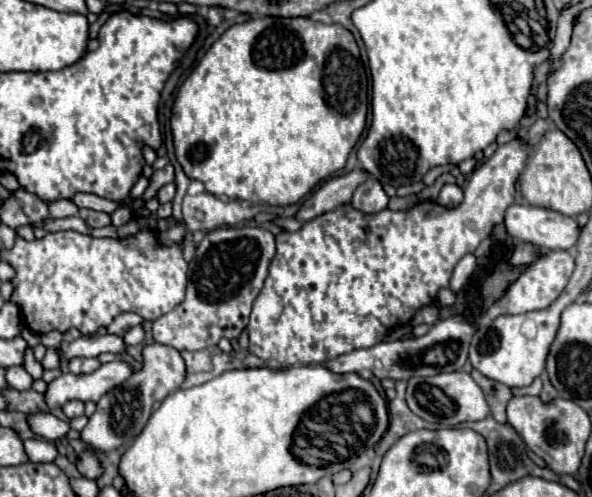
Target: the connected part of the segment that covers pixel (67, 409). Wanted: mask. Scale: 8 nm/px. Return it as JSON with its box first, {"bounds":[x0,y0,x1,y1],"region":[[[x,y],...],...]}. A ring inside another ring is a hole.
{"bounds":[62,401,84,419],"region":[[[68,401],[68,403],[62,405],[62,411],[68,419],[80,417],[80,415],[84,415],[84,403],[82,401]]]}

